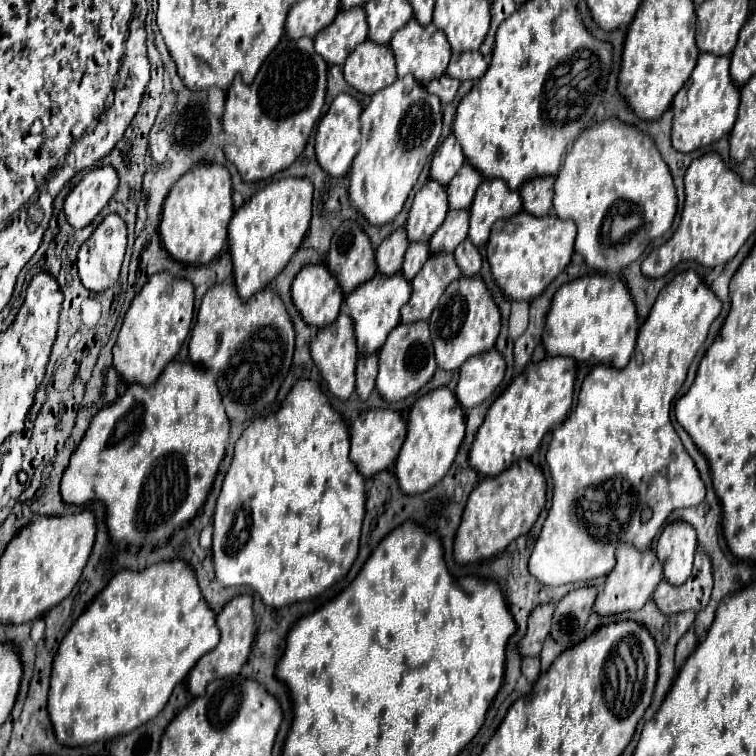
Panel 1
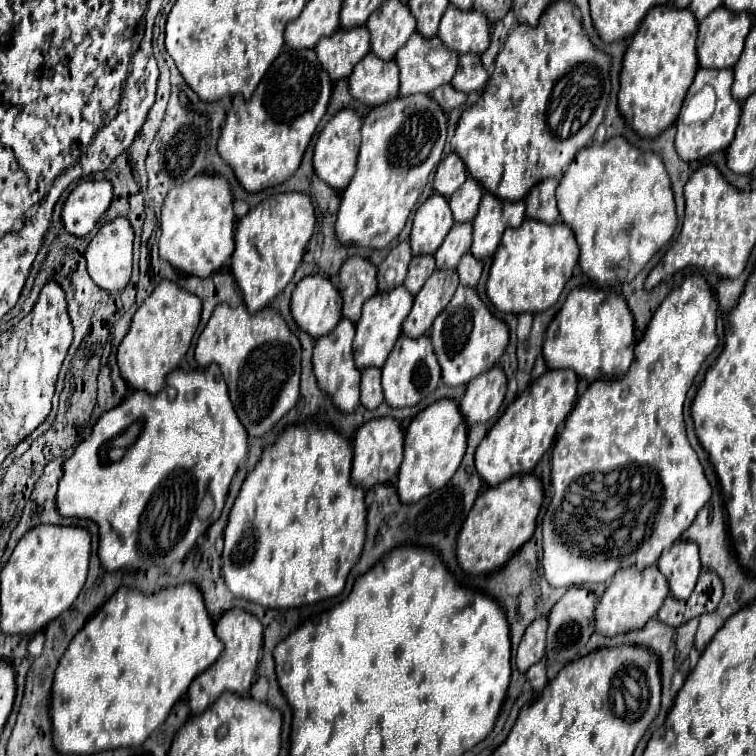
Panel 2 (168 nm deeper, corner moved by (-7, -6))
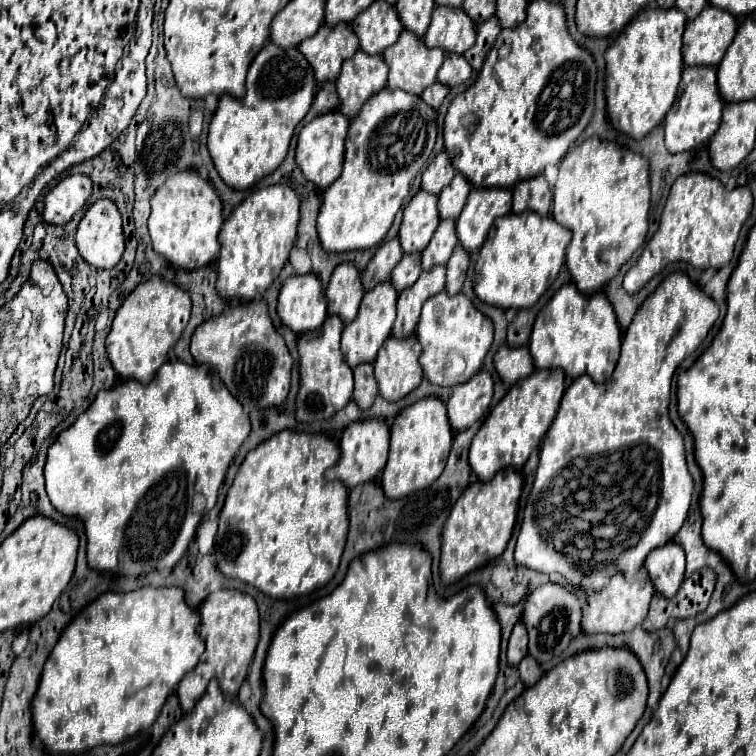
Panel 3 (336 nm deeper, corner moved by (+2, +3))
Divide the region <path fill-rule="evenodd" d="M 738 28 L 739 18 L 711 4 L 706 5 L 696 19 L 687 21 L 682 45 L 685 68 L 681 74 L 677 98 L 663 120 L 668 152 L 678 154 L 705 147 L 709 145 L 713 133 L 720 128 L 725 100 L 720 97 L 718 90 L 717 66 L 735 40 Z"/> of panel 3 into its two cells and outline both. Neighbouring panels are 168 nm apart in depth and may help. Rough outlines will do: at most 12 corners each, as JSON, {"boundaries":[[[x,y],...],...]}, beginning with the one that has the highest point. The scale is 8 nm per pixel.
{"boundaries":[[[708,4],[686,23],[685,66],[718,66],[739,18]],[[685,66],[663,126],[672,154],[721,124],[716,66]]]}

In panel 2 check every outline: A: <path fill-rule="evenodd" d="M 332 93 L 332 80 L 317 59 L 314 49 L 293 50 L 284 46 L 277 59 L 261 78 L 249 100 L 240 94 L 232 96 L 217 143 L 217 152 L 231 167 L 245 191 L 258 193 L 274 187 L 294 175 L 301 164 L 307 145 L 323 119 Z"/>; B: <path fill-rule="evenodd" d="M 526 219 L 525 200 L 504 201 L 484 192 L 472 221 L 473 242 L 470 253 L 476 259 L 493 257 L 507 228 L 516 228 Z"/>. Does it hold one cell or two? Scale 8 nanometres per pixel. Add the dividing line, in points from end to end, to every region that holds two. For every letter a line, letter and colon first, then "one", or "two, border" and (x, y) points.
A: one
B: one

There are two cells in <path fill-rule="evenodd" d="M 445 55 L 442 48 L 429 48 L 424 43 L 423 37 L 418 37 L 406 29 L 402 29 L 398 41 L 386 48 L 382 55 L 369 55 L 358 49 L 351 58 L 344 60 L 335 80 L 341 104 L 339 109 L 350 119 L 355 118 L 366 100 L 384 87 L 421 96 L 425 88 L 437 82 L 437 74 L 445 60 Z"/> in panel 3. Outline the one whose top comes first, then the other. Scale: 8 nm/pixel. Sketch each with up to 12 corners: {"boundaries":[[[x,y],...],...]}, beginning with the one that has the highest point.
{"boundaries":[[[402,29],[381,55],[387,88],[421,96],[437,82],[442,48]],[[358,49],[335,80],[341,112],[355,118],[387,87],[381,55]]]}

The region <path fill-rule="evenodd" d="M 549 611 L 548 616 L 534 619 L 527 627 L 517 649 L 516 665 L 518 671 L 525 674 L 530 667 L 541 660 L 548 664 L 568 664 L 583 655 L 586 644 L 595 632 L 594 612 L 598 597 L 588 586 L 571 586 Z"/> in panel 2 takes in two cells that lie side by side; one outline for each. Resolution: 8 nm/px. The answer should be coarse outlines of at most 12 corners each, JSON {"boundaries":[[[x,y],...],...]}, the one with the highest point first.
{"boundaries":[[[571,586],[547,616],[545,660],[568,664],[595,632],[598,597]],[[547,616],[534,619],[517,649],[525,674],[545,659]]]}

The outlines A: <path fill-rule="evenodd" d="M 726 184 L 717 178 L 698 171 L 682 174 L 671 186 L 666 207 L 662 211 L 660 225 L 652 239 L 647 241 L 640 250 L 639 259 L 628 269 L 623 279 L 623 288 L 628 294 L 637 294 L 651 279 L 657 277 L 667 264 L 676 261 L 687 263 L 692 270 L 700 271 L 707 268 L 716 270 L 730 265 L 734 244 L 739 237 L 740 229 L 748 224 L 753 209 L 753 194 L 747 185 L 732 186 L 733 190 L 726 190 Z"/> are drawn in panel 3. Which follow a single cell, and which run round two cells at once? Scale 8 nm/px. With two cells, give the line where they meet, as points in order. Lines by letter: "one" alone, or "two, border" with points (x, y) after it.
A: one

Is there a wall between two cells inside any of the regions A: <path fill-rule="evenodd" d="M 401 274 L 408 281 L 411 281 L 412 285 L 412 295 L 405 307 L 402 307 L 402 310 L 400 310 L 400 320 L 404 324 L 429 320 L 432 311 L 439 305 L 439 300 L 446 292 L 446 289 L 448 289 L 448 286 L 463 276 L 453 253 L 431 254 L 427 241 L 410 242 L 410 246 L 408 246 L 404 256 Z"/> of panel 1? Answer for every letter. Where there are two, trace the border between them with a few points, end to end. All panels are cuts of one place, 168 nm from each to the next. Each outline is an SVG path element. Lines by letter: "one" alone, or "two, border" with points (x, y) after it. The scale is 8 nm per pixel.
A: two, border (430, 253), (421, 267), (411, 281)

